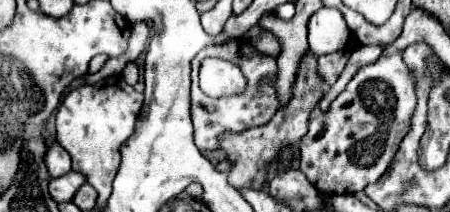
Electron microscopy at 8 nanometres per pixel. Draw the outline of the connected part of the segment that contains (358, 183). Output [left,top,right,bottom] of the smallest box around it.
[300,51,416,193]

